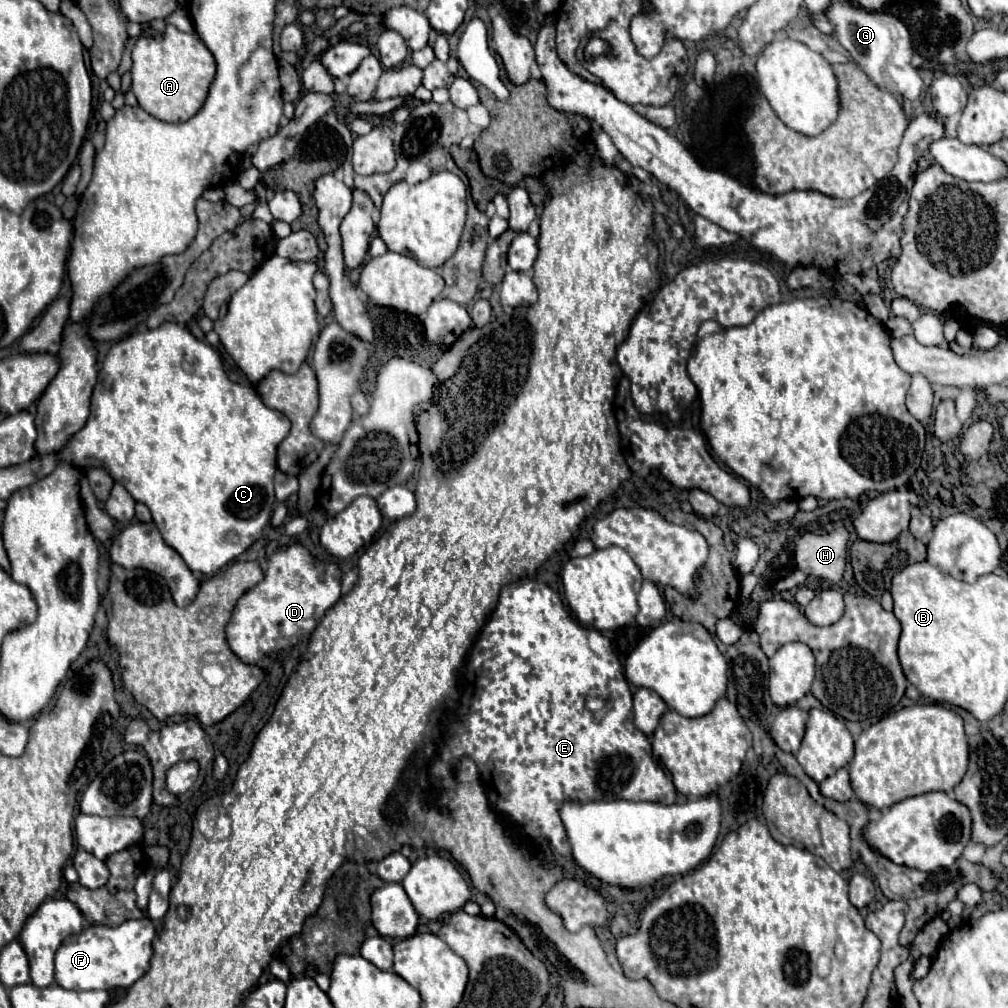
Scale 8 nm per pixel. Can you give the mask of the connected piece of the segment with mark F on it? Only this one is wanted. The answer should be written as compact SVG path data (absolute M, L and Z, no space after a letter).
M148 917L126 919L116 927L106 925L88 925L78 935L70 935L62 941L54 957L54 977L56 983L64 989L104 989L130 987L148 971L148 961L152 957L152 939L154 923Z

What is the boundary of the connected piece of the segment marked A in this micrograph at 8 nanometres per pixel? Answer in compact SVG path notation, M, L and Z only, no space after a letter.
M168 25L160 35L140 37L132 49L132 93L142 109L162 121L188 121L204 103L216 75L216 61L196 37Z

